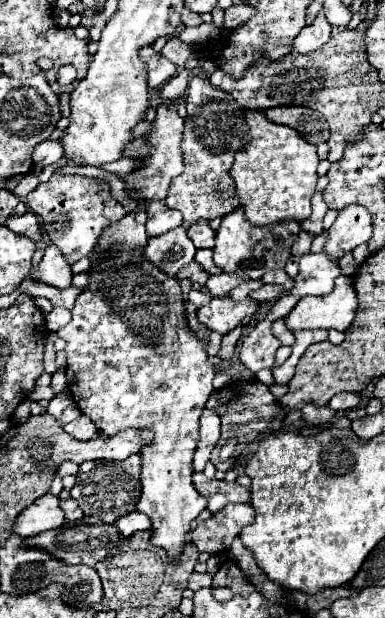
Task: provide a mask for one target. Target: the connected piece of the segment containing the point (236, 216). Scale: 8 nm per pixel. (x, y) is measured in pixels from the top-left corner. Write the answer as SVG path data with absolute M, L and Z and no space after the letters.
M236 208L234 212L222 218L220 228L216 230L214 264L222 268L222 272L226 274L236 274L236 276L258 280L266 272L286 266L288 256L290 256L290 246L298 230L300 230L300 224L296 220L286 220L286 222L270 224L270 226L252 226L248 220L244 220L242 208Z

